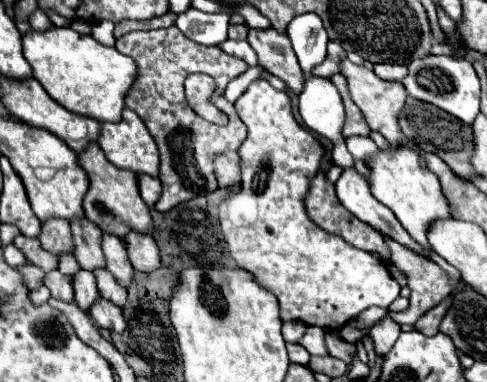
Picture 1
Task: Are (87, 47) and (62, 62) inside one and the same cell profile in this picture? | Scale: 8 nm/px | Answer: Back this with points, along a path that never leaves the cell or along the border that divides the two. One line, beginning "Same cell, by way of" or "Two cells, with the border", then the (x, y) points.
Same cell, by way of (73, 56)

